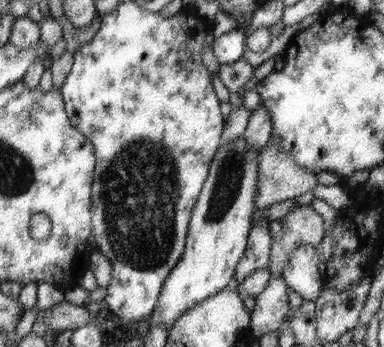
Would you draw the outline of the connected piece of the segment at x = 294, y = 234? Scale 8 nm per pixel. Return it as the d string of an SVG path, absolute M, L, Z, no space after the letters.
M311 204L290 209L280 221L282 235L277 236L271 245L271 263L268 265L271 276L279 277L286 266L288 254L296 248L296 244L318 246L327 234L322 215Z

